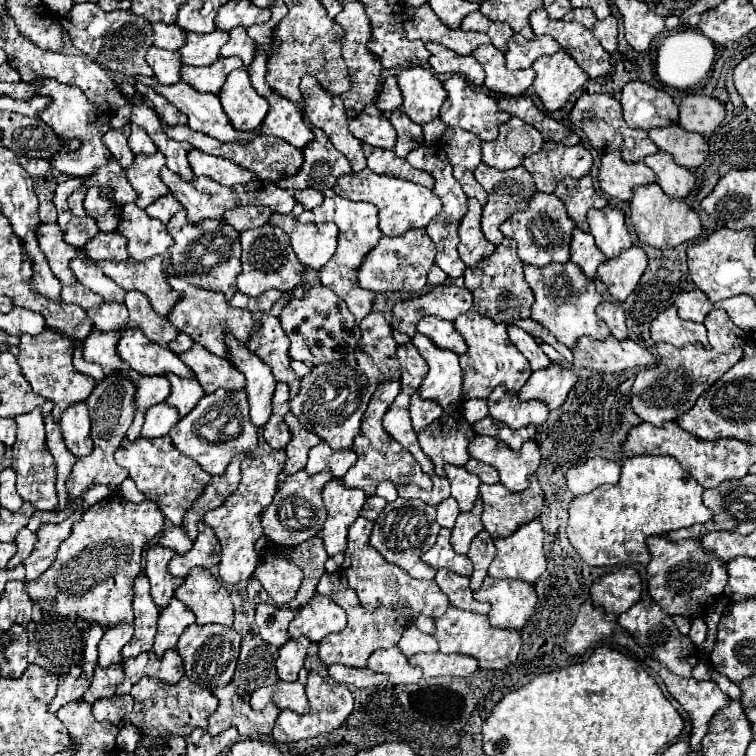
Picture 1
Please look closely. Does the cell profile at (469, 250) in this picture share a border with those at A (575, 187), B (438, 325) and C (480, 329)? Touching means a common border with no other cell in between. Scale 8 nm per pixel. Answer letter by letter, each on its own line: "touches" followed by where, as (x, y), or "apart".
A: apart
B: apart
C: apart

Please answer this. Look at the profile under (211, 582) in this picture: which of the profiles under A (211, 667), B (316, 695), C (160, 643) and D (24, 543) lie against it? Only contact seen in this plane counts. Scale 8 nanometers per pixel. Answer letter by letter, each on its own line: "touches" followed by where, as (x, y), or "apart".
A: touches (215, 623)
B: apart
C: touches (187, 607)
D: apart

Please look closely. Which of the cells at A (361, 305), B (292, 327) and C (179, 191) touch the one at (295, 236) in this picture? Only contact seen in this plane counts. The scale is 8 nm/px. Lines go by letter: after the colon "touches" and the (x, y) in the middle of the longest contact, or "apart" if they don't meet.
A: touches (336, 241)
B: apart
C: touches (281, 213)

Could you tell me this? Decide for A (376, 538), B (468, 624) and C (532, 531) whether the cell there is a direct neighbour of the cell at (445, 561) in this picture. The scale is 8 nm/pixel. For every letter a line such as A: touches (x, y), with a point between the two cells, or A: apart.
A: touches (428, 549)
B: apart
C: apart

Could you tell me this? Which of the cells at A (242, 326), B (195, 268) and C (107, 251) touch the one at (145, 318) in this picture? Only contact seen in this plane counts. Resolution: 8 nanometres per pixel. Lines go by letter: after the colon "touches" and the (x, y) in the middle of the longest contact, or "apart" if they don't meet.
A: touches (173, 324)
B: apart
C: apart

